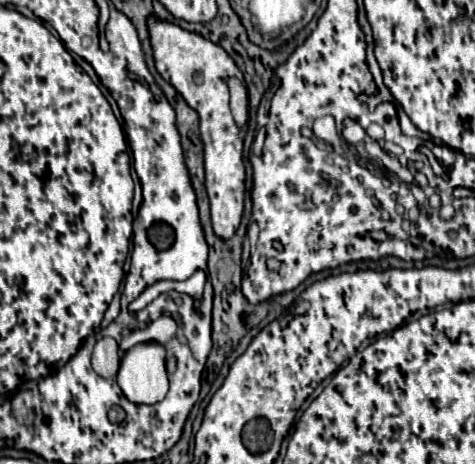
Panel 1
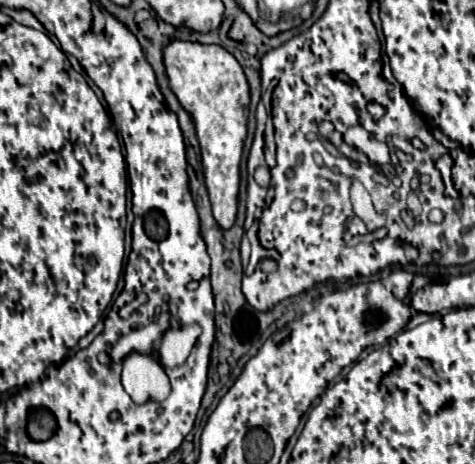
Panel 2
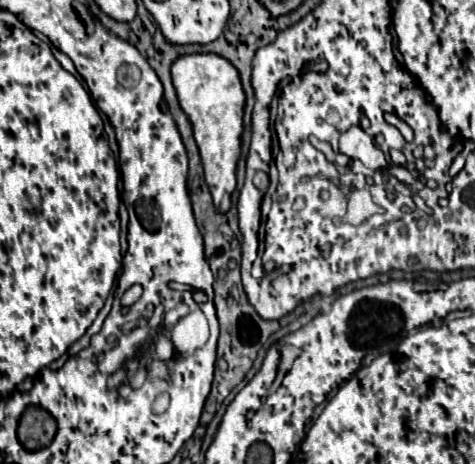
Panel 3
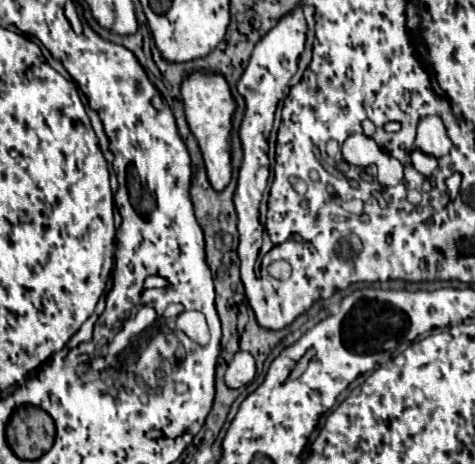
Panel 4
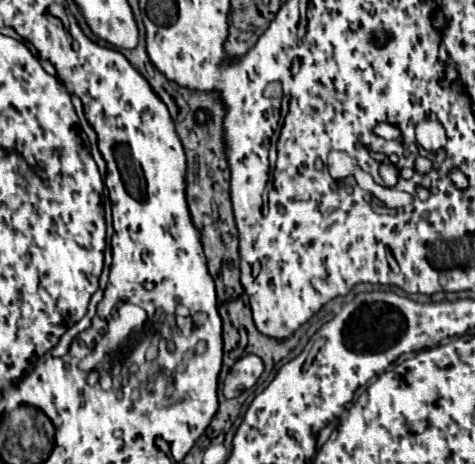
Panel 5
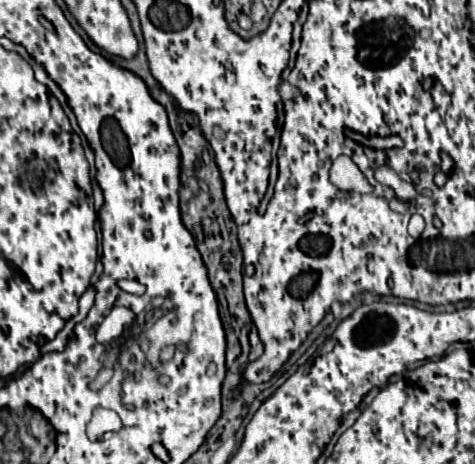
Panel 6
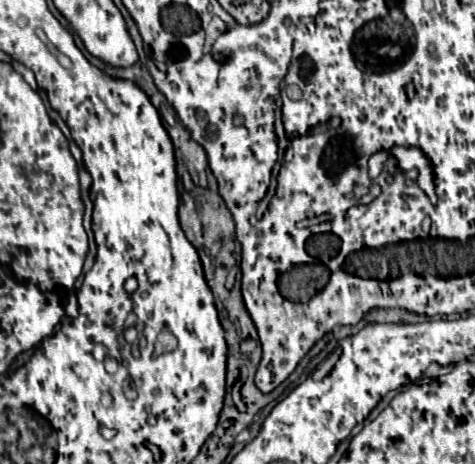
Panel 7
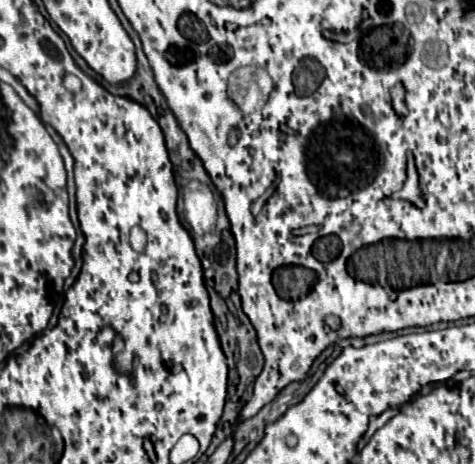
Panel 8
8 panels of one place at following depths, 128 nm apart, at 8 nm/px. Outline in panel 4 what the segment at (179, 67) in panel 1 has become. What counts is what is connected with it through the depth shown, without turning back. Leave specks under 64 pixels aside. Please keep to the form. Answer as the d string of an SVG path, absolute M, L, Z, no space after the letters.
M202 72L190 74L182 82L182 100L184 100L184 110L186 110L186 120L196 136L206 170L208 170L208 180L216 190L222 190L232 176L232 166L230 166L230 120L234 114L234 100L230 94L230 88L222 76L208 76Z

